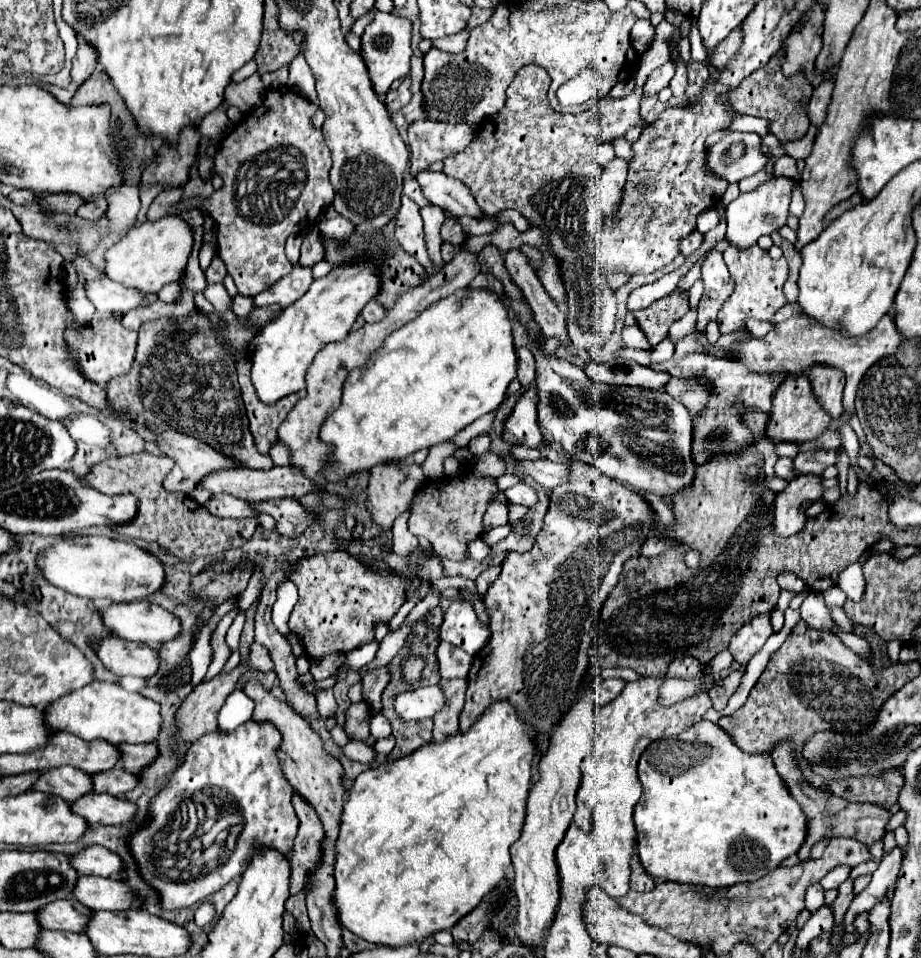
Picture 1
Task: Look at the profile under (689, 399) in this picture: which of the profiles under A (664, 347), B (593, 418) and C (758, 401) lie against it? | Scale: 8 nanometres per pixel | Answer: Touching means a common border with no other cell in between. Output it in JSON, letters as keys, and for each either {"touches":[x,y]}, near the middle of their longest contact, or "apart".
{"A":"apart","B":{"touches":[684,405]},"C":{"touches":[701,383]}}

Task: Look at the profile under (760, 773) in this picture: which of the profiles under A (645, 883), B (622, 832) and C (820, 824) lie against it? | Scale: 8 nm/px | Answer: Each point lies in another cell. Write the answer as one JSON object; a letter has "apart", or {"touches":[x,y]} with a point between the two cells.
{"A":{"touches":[645,868]},"B":{"touches":[640,781]},"C":{"touches":[795,799]}}

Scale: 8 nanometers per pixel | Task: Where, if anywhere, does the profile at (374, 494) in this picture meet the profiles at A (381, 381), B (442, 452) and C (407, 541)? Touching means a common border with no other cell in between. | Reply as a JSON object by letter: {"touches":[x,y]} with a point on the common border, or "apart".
{"A":{"touches":[385,462]},"B":{"touches":[423,473]},"C":{"touches":[397,516]}}

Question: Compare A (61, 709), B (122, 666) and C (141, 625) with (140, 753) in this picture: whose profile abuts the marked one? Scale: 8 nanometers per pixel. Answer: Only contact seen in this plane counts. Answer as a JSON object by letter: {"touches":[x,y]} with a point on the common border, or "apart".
{"A":{"touches":[136,743]},"B":"apart","C":"apart"}

